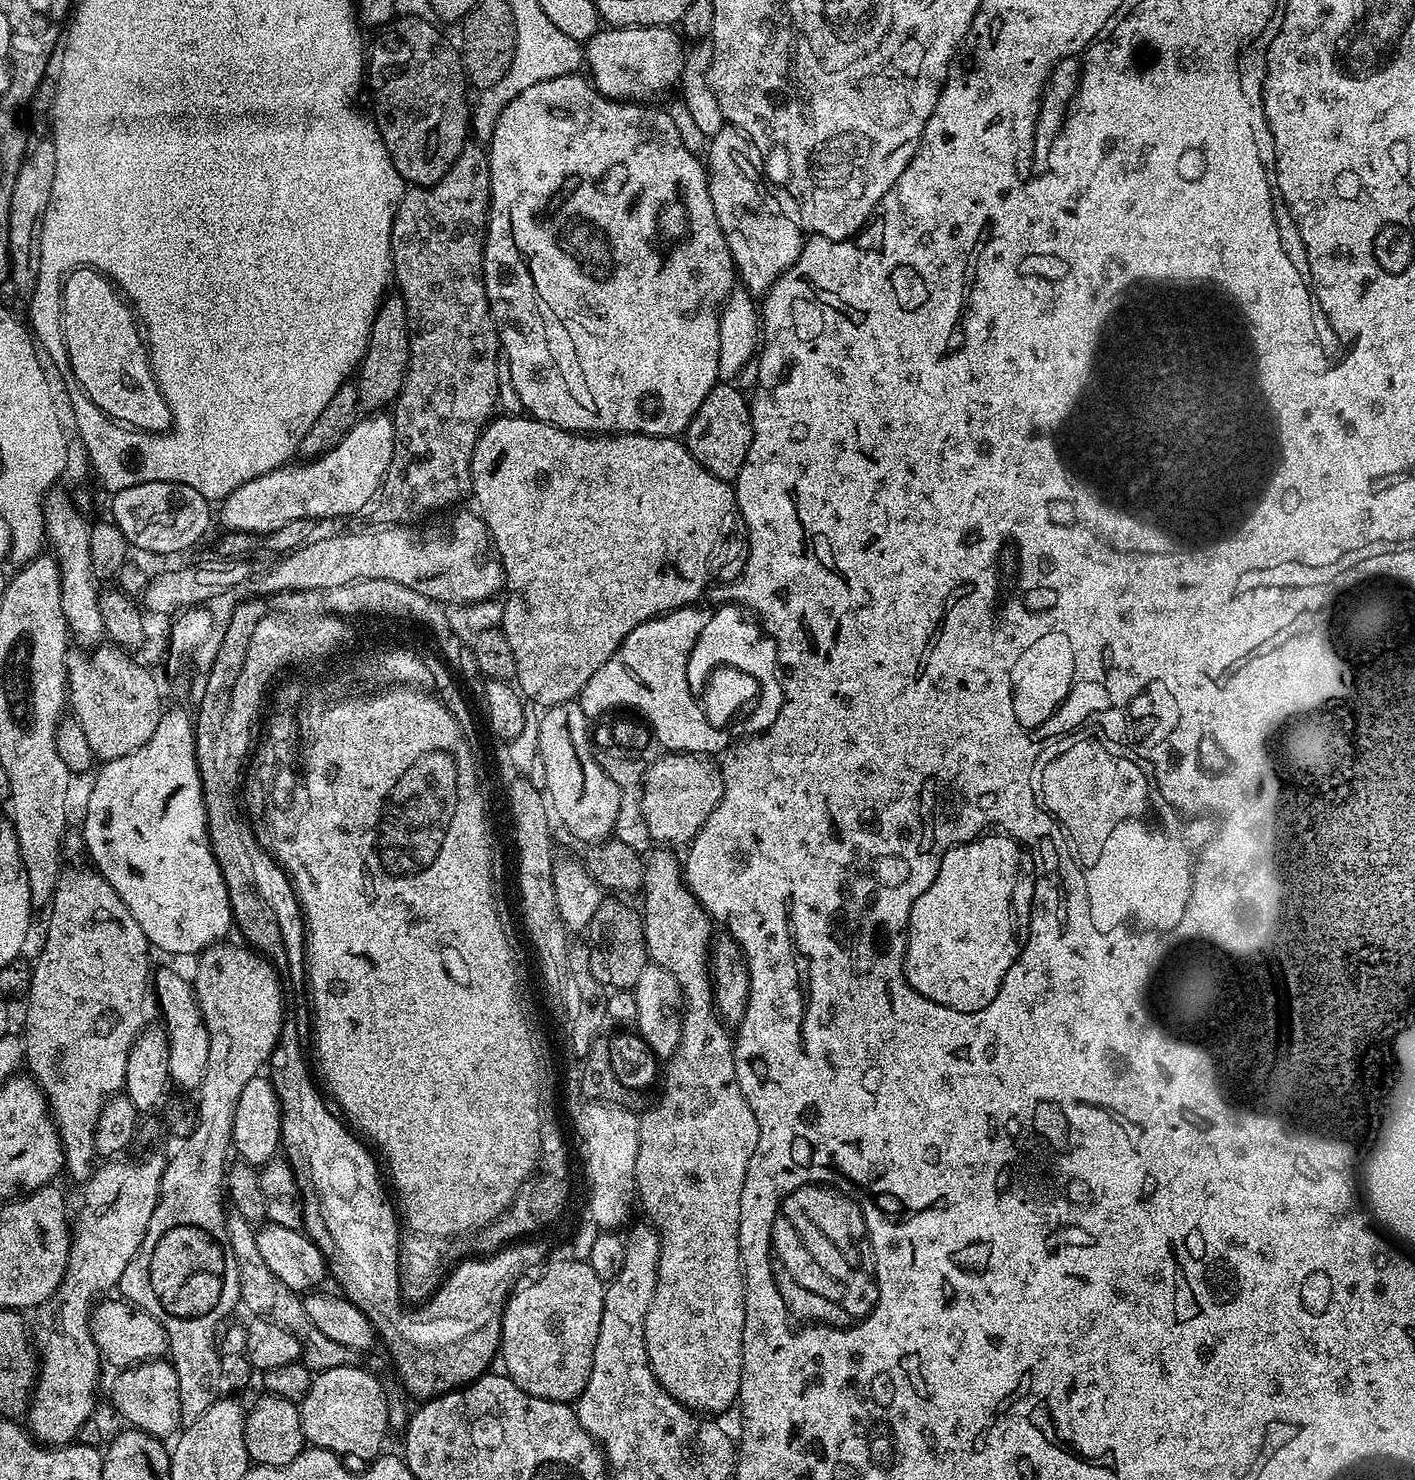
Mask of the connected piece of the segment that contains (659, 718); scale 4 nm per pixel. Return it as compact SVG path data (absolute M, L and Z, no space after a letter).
M700 607L675 608L630 630L618 650L606 658L598 670L594 670L590 682L586 682L580 692L578 702L585 714L589 718L596 718L615 708L633 708L648 719L661 749L719 757L729 747L729 733L707 721L697 697L686 682L687 659L710 615L709 609Z

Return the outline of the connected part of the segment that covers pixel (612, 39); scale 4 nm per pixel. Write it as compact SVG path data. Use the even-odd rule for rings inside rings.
M605 27L586 41L586 68L592 71L591 83L604 96L611 100L626 100L629 102L656 102L659 96L664 96L672 87L680 84L680 75L684 69L686 48L680 45L678 37L672 33L671 27L663 28L613 28Z

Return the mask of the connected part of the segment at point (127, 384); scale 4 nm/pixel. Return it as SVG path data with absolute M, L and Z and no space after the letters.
M73 268L71 272L65 275L60 289L60 329L64 332L63 351L68 351L66 363L71 366L72 373L76 376L76 382L81 390L90 398L90 402L94 402L94 406L98 406L98 410L105 412L111 420L115 420L117 424L122 424L130 428L136 429L137 432L167 432L172 427L172 411L170 406L166 406L166 398L162 394L162 390L158 386L158 382L152 373L152 367L148 361L148 349L146 347L145 337L142 335L141 325L138 323L137 317L134 315L133 309L130 307L129 301L125 299L119 288L104 275L94 268Z

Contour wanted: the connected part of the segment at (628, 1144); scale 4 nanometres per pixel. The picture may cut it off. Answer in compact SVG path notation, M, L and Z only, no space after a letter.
M587 1101L582 1106L578 1112L582 1124L576 1128L576 1138L588 1188L588 1218L603 1231L613 1231L627 1220L636 1200L639 1115L625 1105L604 1101Z

